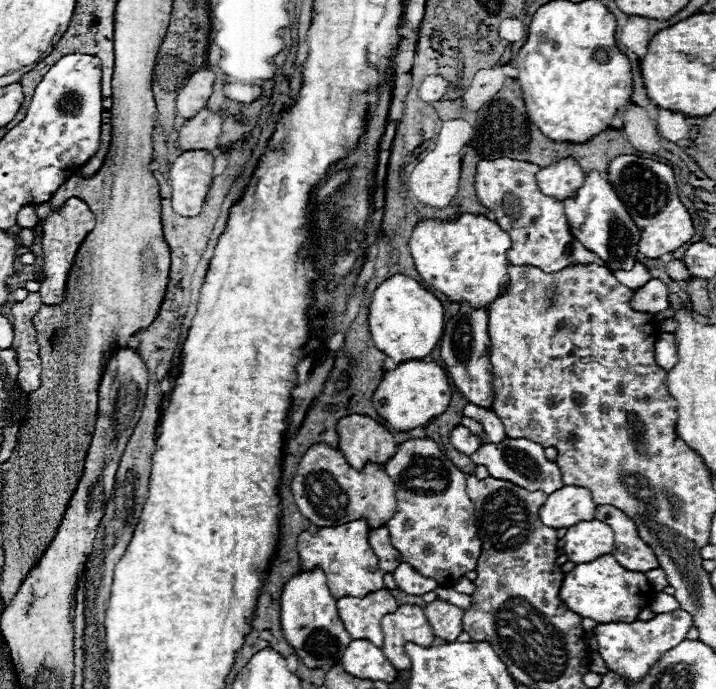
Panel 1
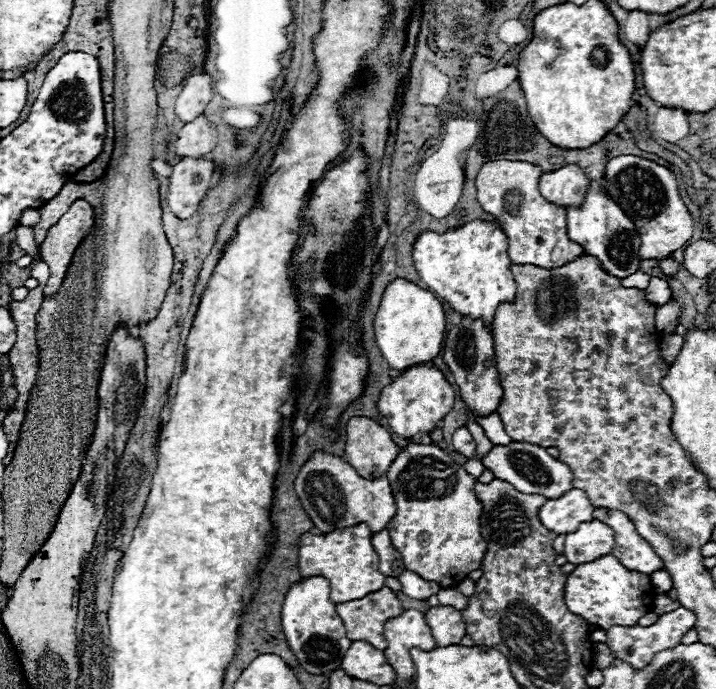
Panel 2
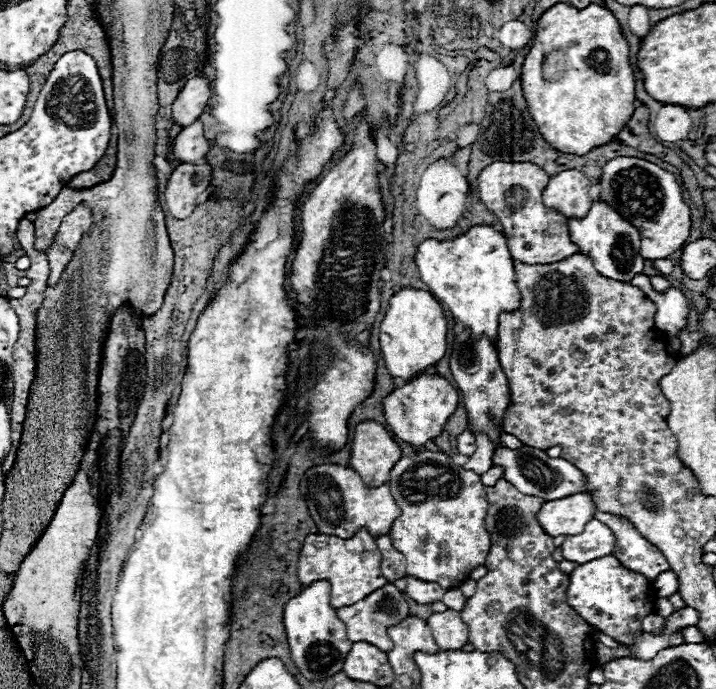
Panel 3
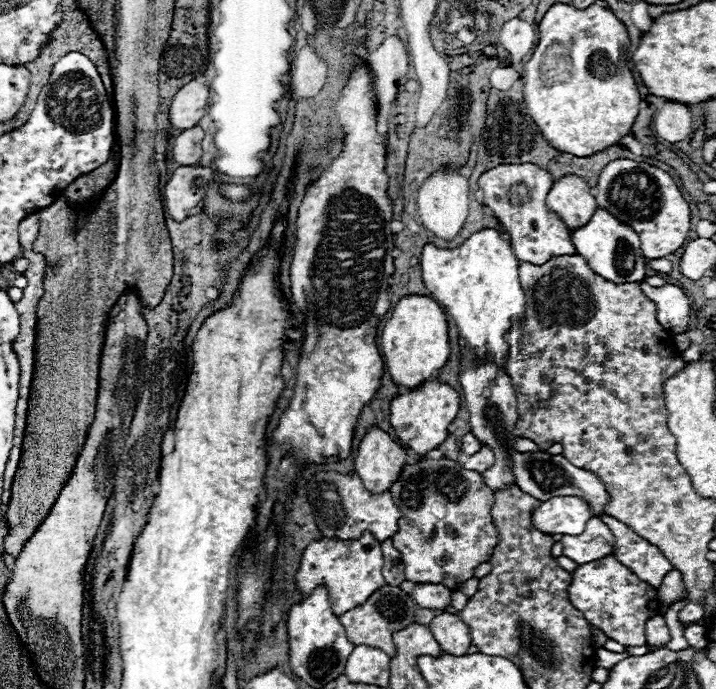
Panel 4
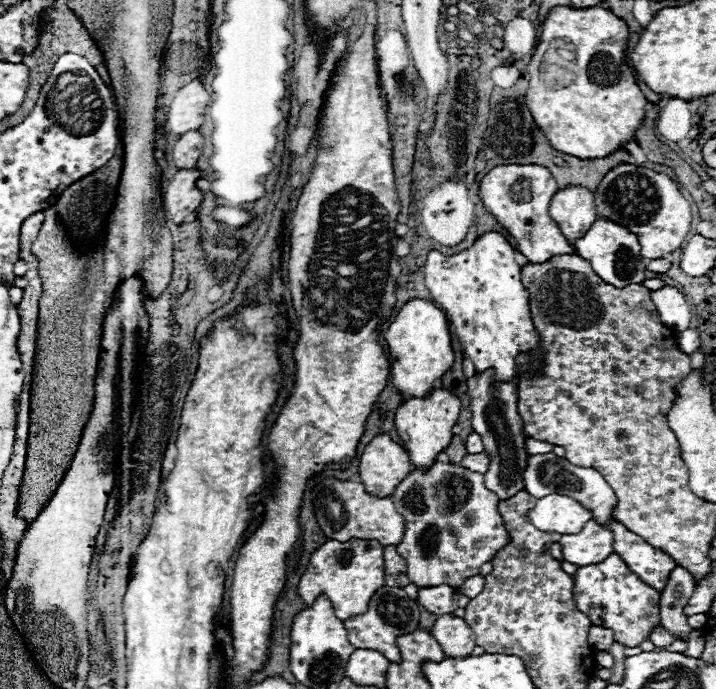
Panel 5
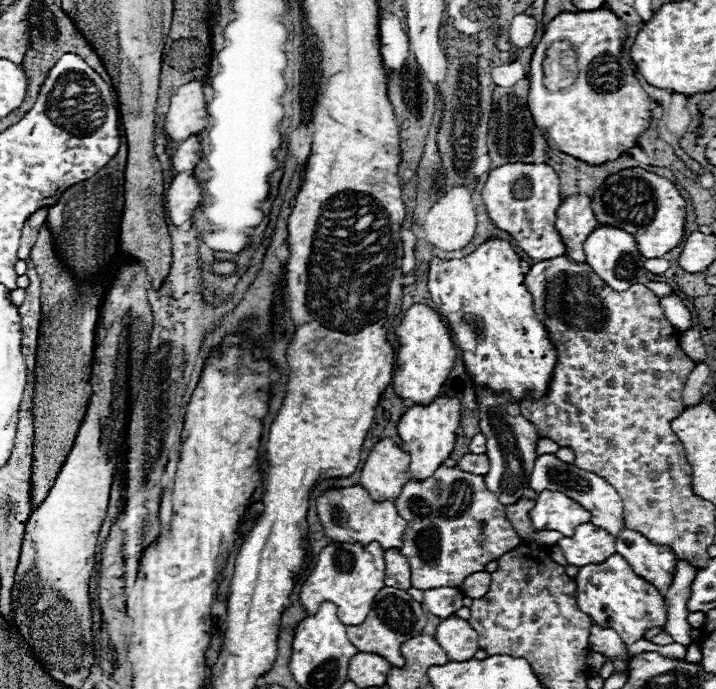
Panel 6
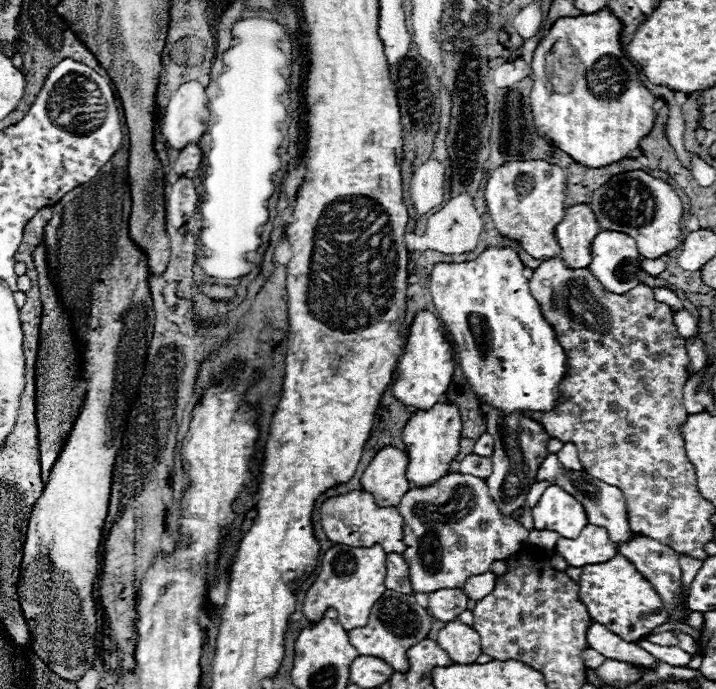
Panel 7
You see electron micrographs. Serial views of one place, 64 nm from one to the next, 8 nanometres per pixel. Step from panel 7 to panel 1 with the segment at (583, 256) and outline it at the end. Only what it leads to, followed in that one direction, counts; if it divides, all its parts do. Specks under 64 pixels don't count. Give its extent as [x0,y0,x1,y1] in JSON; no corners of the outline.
[536,158,584,200]

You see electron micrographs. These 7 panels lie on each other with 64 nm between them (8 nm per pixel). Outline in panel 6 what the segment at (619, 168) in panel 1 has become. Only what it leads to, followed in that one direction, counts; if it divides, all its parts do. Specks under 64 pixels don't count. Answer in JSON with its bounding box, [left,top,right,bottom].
[592,168,686,258]

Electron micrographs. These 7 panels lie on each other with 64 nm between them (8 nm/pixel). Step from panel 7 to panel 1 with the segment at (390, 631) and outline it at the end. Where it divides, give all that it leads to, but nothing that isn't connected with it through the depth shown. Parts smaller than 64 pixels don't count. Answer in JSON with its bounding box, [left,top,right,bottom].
[338,588,398,648]

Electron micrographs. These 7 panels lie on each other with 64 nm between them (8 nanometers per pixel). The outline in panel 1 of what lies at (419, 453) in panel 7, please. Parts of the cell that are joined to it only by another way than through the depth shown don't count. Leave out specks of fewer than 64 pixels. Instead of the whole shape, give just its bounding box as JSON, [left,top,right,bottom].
[372,360,450,430]

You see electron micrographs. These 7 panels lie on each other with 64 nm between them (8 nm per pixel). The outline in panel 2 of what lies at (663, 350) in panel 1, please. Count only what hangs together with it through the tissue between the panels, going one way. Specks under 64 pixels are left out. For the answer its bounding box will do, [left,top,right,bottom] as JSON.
[660,334,684,366]

